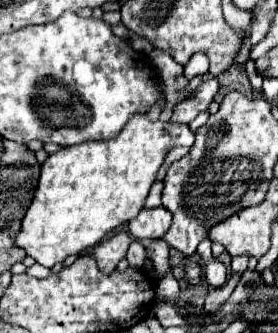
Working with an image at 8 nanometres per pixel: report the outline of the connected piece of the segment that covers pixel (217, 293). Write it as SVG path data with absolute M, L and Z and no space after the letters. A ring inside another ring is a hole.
M232 273L229 281L224 284L224 286L212 288L212 290L208 292L208 296L206 296L204 310L206 310L208 314L216 314L216 312L224 306L224 302L230 298L230 294L232 294L232 290L234 290L235 286L238 284L239 279L239 274Z

